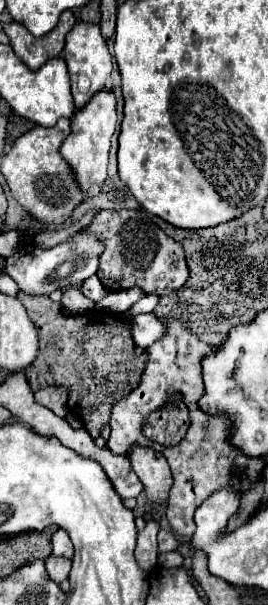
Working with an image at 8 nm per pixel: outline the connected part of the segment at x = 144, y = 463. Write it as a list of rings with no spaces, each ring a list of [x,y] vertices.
[[[136,445],[128,451],[128,459],[132,463],[134,473],[138,473],[140,481],[144,483],[146,497],[150,501],[166,501],[172,485],[168,461],[152,447],[136,447]]]

